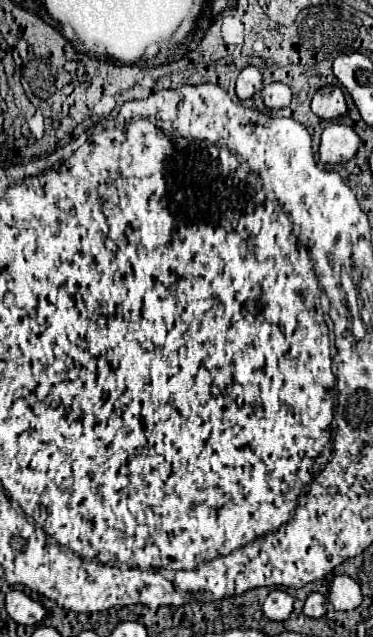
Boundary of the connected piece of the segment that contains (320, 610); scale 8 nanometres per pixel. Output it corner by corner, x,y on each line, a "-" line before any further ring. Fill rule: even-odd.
310,594
308,600
304,602
304,614
308,618
322,618
328,610
328,598
324,594

